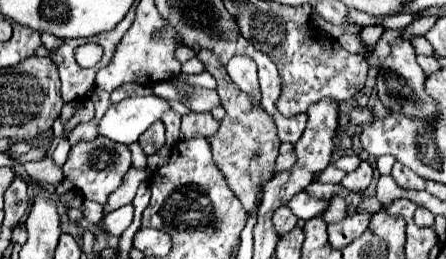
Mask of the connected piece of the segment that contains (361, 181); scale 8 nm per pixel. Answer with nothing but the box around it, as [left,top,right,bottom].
[341,161,373,193]

